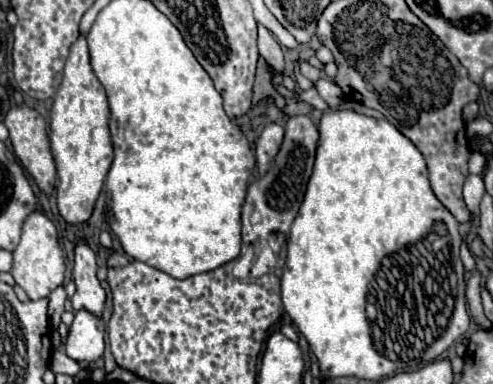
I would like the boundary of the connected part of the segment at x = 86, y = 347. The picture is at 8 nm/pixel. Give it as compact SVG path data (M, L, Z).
M86 309L74 311L74 323L66 339L66 353L70 359L88 365L98 361L104 353L104 321Z

